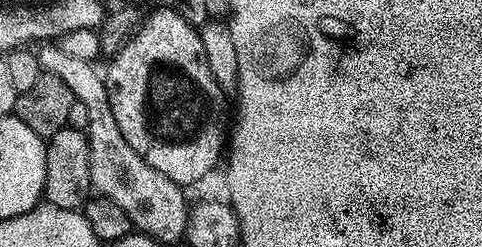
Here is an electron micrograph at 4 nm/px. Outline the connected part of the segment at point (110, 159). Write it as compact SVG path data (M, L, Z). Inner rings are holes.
M43 45L38 48L39 66L44 72L53 73L73 89L75 97L85 105L89 112L89 125L87 126L87 144L89 145L89 173L91 174L91 186L102 198L113 201L117 205L125 205L125 197L121 195L121 185L125 177L131 177L131 173L143 173L143 166L147 164L121 137L121 129L117 129L117 117L113 117L113 109L109 105L109 93L102 74L94 71L92 64L80 57L70 56L59 45Z

